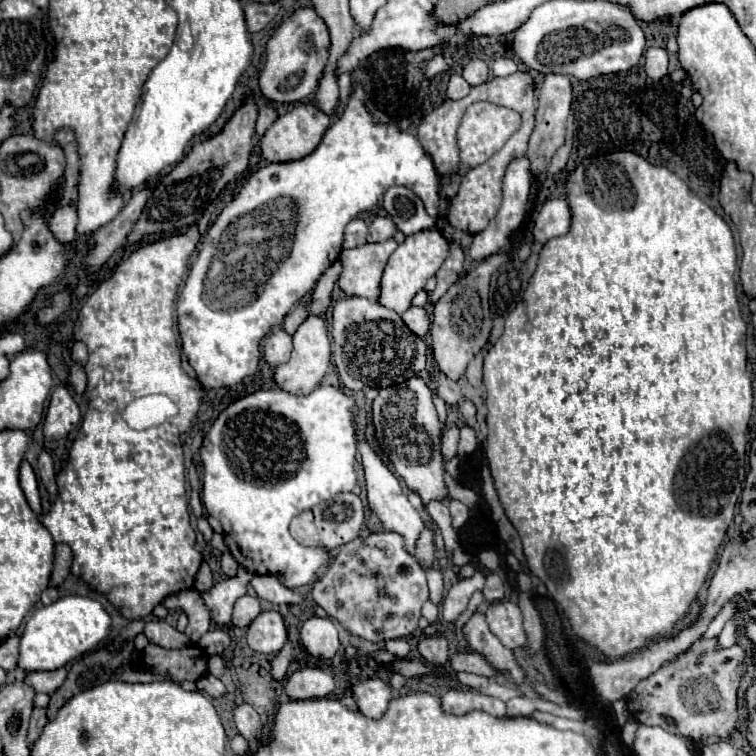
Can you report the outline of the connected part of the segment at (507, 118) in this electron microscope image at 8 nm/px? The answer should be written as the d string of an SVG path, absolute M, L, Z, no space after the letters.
M490 102L472 104L466 110L462 124L458 128L458 146L460 146L460 158L462 158L460 174L472 166L486 162L494 152L498 152L504 146L504 142L518 130L518 126L520 126L520 118L514 110L508 110Z

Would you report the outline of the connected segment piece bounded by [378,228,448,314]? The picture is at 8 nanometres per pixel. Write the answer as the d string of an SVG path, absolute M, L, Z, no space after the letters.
M434 228L420 230L418 234L406 236L406 240L402 244L398 244L398 248L388 258L388 264L384 268L382 282L380 282L378 302L382 306L394 310L396 314L404 314L410 308L416 292L424 290L426 280L438 272L438 268L442 266L446 256L448 256L448 240L438 230L434 230Z

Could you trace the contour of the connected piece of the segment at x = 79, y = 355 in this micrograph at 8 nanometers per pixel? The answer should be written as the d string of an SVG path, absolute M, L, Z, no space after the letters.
M74 342L74 344L72 344L72 350L70 350L70 356L72 356L72 360L74 360L76 364L84 366L84 364L86 364L86 360L88 360L86 344L84 344L84 342Z

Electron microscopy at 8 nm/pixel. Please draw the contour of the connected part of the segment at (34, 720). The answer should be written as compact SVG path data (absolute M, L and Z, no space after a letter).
M34 708L32 718L30 718L30 726L28 726L28 748L32 748L32 744L38 740L46 722L48 722L46 720L46 708Z

